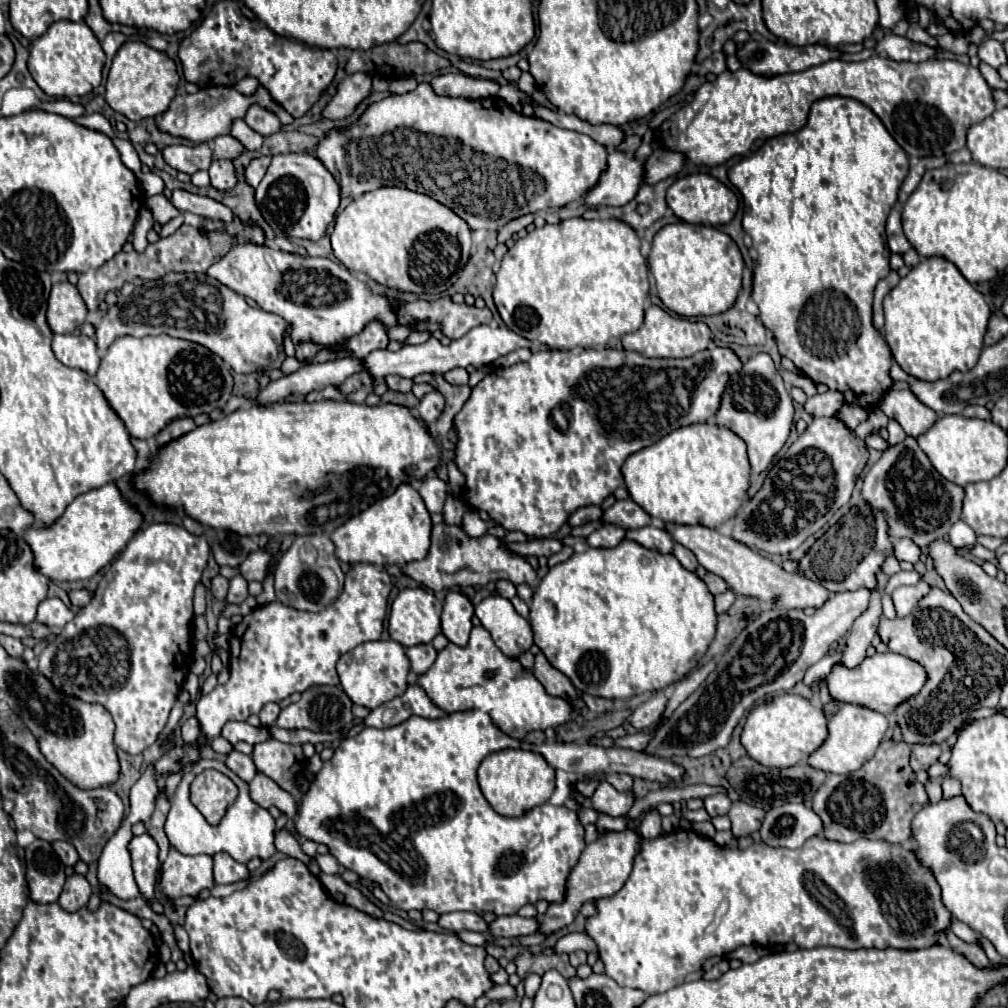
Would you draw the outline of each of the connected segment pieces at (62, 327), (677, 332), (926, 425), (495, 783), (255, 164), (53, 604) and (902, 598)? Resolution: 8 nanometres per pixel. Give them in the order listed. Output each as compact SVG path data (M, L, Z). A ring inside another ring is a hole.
M69 282L53 286L47 308L47 322L55 334L75 332L87 318L87 306L79 290Z
M649 306L645 310L645 322L637 332L625 334L621 338L625 350L637 350L649 358L687 358L695 352L701 352L709 346L711 330L701 320L687 320L679 316L671 316L659 306ZM699 324L699 326L697 326Z
M909 388L907 390L889 390L881 400L879 408L889 416L895 418L905 434L921 436L925 434L935 420L939 418L935 410L925 406Z
M507 748L489 754L479 766L479 786L491 808L503 816L521 816L523 812L545 804L555 790L555 768L539 752Z
M259 156L259 158L253 158L249 162L249 166L245 166L245 172L243 174L245 174L245 180L247 180L249 186L257 188L257 184L261 182L261 178L265 176L265 172L269 168L269 162L271 162L269 156Z
M45 598L37 608L37 622L49 628L63 628L73 620L73 612L59 598Z
M917 582L913 586L899 586L893 590L893 604L897 608L897 616L907 616L917 600L921 600L921 596L925 596L925 592L929 592L929 584L927 582Z

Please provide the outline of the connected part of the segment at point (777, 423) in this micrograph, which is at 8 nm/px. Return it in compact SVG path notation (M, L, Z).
M761 352L749 358L749 364L731 376L717 412L717 424L733 430L747 444L753 472L761 472L771 466L773 456L783 448L789 436L793 424L793 400L769 354Z

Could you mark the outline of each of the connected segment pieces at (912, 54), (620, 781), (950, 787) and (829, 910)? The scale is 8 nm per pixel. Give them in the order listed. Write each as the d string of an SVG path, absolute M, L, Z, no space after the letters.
M887 34L875 48L879 54L887 54L893 60L907 60L907 62L923 62L929 60L933 56L937 56L937 52L941 52L943 48L931 48L927 44L917 44L911 42L905 36L895 36L895 34Z
M607 774L605 780L609 780L619 792L629 792L633 788L633 776L629 774Z
M945 778L943 780L943 798L949 798L949 796L959 796L961 794L961 784L957 778Z
M677 830L671 834L661 832L657 838L641 838L639 852L635 854L633 870L623 884L623 888L609 898L599 898L595 902L597 914L591 918L585 918L585 932L597 942L599 948L599 958L605 964L605 974L611 976L617 984L627 986L627 988L641 988L647 994L657 994L657 992L667 992L669 988L675 988L685 980L687 974L699 972L705 960L711 956L723 956L739 946L747 944L759 944L759 946L769 946L769 944L787 944L795 942L799 948L819 948L819 946L833 946L833 948L845 948L845 950L859 950L859 948L897 948L897 950L919 950L919 948L929 948L935 946L937 940L935 936L939 932L945 932L951 922L951 912L943 906L941 902L941 888L929 868L925 868L919 858L911 852L905 850L901 844L891 844L885 840L857 840L851 844L827 840L823 836L813 836L809 838L801 848L789 850L789 848L775 848L767 846L763 842L751 844L745 850L739 848L727 848L715 844L711 838L699 836L693 830Z

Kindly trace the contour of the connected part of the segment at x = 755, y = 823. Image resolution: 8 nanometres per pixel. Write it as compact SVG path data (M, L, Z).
M737 800L737 802L733 802L727 816L731 820L731 830L733 830L735 838L739 838L739 836L753 834L761 828L761 822L765 818L765 810L757 808L757 806L749 806L747 802Z

